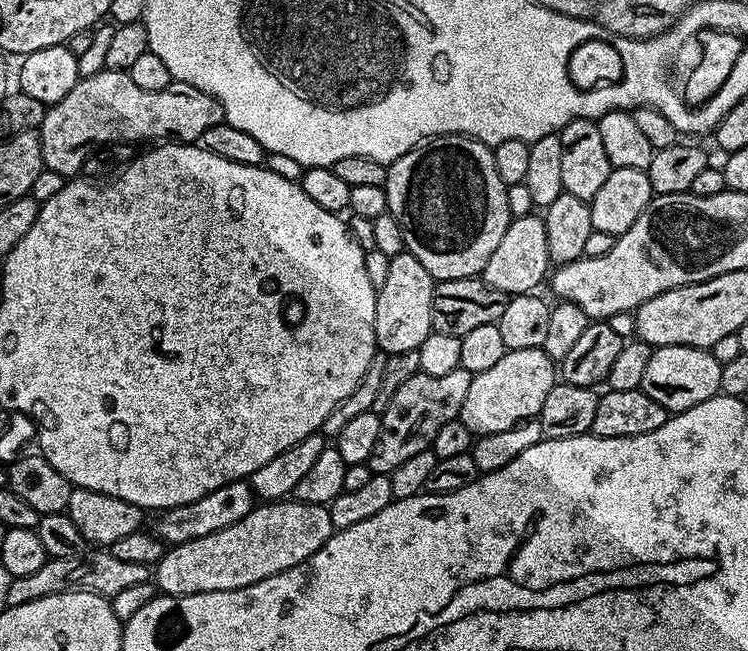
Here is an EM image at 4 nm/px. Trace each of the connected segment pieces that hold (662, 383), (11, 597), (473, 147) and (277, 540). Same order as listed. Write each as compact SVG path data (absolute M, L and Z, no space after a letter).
M662 346L653 347L650 362L643 371L640 391L650 394L658 406L665 408L669 414L685 412L691 406L698 406L698 402L706 402L720 392L722 370L711 351L707 348L694 346Z
M88 550L72 558L48 558L34 574L11 577L6 590L6 605L9 608L22 606L26 602L34 602L38 598L63 592L89 592L111 598L130 586L137 586L138 583L146 583L149 580L149 565L122 562L122 558L114 558L111 550Z
M435 137L412 148L387 169L388 212L402 226L405 249L422 262L436 282L481 275L496 248L454 248L452 178L500 178L493 149L472 137Z
M285 498L279 502L261 503L252 510L256 516L245 511L240 516L244 524L236 520L234 526L226 526L228 532L218 530L220 536L206 534L206 538L171 545L154 566L156 588L165 596L189 596L254 586L254 582L262 582L262 578L286 570L284 564L298 566L306 562L306 558L317 552L334 531L329 509L323 504Z

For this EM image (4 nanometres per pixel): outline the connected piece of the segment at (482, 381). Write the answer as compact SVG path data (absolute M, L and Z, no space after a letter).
M543 348L507 351L495 366L473 377L458 418L474 434L484 435L539 417L546 394L558 382L556 368Z

